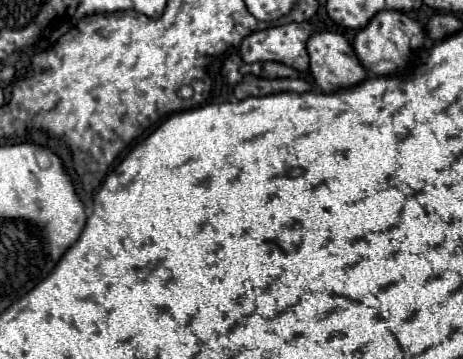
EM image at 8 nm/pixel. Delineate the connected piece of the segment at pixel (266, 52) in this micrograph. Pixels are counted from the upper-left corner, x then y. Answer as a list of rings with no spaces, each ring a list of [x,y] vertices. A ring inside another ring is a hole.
[[[292,22],[246,36],[238,52],[246,64],[274,60],[298,72],[306,72],[308,70],[306,40],[310,38],[310,34],[312,34],[310,24]]]

